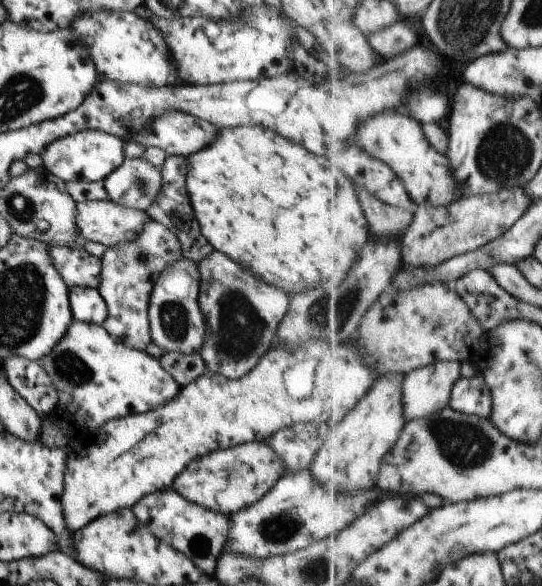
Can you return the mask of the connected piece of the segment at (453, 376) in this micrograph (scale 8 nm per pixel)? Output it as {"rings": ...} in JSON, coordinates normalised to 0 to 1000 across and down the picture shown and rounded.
{"rings":[[[812,614],[751,638],[747,708],[753,718],[795,712],[830,693],[836,666],[854,643],[851,621],[843,614]]]}

